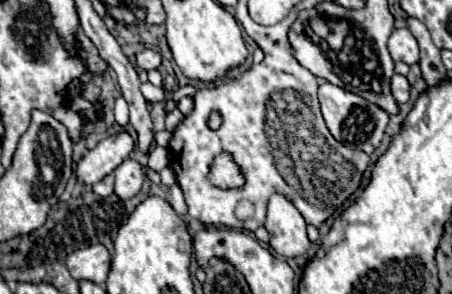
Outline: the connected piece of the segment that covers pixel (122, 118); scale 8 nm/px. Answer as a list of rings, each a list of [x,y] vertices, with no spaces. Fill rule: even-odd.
[[[122,96],[116,100],[116,108],[114,108],[114,112],[116,112],[116,122],[124,128],[124,126],[128,124],[128,104],[124,102]]]

